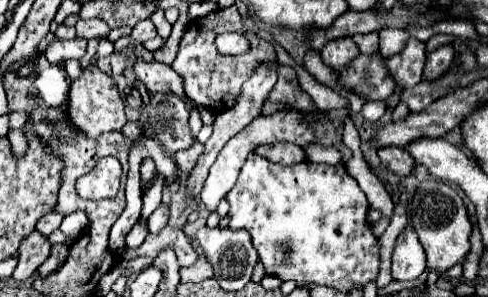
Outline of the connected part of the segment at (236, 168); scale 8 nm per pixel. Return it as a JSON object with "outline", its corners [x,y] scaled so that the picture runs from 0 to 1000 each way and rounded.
{"outline":[[[584,347],[584,367],[568,374],[559,387],[531,387],[531,394],[523,394],[494,448],[486,448],[469,475],[469,488],[461,502],[453,502],[453,515],[445,522],[441,549],[430,566],[428,593],[412,646],[412,673],[432,717],[443,710],[449,677],[477,636],[477,623],[482,623],[482,609],[490,596],[490,576],[494,576],[498,542],[506,535],[506,522],[518,515],[531,488],[559,488],[559,481],[572,481],[572,475],[605,481],[617,502],[625,502],[629,488],[645,481],[645,441],[641,441],[637,414],[625,401],[625,374],[609,367],[600,347]]]}

